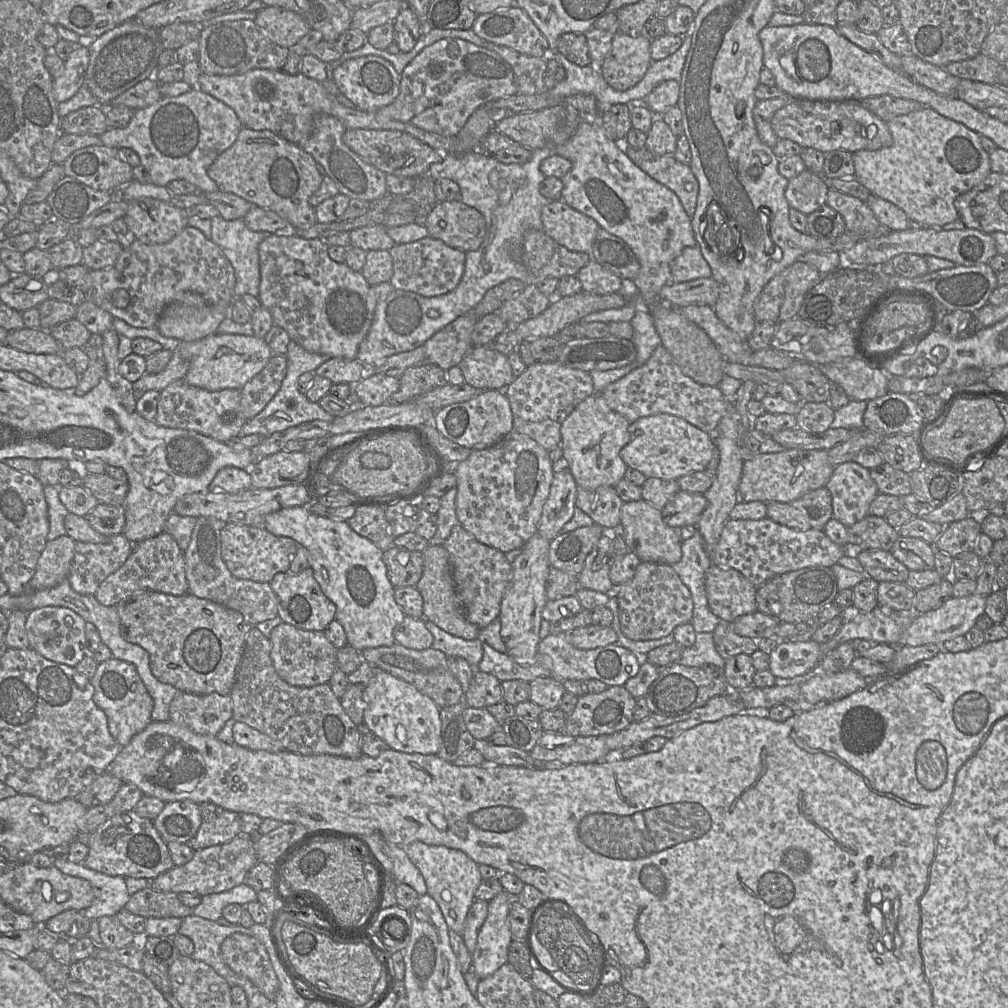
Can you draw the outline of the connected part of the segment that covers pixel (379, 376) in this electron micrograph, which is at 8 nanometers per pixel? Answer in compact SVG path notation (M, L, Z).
M374 373L358 382L356 393L365 406L375 407L390 402L392 395L399 388L399 378L382 373Z

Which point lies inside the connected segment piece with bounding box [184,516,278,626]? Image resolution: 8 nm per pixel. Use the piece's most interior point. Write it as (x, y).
(208, 577)

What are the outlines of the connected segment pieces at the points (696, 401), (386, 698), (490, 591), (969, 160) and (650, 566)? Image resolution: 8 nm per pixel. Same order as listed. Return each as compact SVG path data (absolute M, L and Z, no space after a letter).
M662 344L655 349L646 363L607 386L601 394L608 406L630 423L641 417L666 413L680 417L712 435L726 414L726 399L720 389L698 384L684 375Z
M375 668L375 674L363 688L363 719L370 731L381 738L389 748L406 753L437 754L440 749L440 708L410 683L399 679L383 669Z
M460 523L455 525L443 544L450 558L455 592L467 620L480 629L499 617L501 602L512 575L512 564L506 555L479 542Z
M929 107L897 116L887 126L893 137L890 147L852 153L857 181L872 195L902 209L913 226L940 228L959 219L954 205L956 198L979 185L991 172L989 154L981 144L980 135Z
M641 561L633 579L616 588L614 594L618 601L621 631L631 640L657 640L673 634L677 626L691 623L691 593L671 565Z

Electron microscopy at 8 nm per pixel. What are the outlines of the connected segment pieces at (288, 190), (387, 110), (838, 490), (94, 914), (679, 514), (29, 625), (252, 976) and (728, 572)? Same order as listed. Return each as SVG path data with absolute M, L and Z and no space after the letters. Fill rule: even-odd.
M242 127L236 141L208 168L218 189L233 193L254 206L276 212L294 229L309 228L317 222L309 199L323 181L324 169L299 145L270 130Z
M444 38L425 47L403 70L399 94L395 100L375 113L377 117L389 117L410 122L428 132L446 137L456 136L471 114L480 106L518 93L511 66L497 53L459 38Z
M854 461L836 466L826 485L832 498L832 516L846 527L869 515L872 501L879 494L878 488L868 469Z
M58 858L53 859L53 865L64 874L89 881L94 900L91 906L79 910L89 920L98 920L103 916L115 916L129 901L131 895L127 890L125 877L110 876L90 869L84 864Z
M679 491L661 509L662 518L672 528L695 526L706 506L703 493Z
M45 606L33 609L27 612L25 621L29 647L48 660L75 668L87 654L85 624L84 619L69 608Z
M234 933L222 942L221 954L232 971L250 980L268 999L277 997L279 979L261 941L243 933Z
M712 565L706 573L705 589L708 606L721 621L733 623L738 617L757 611L757 588L735 569Z

